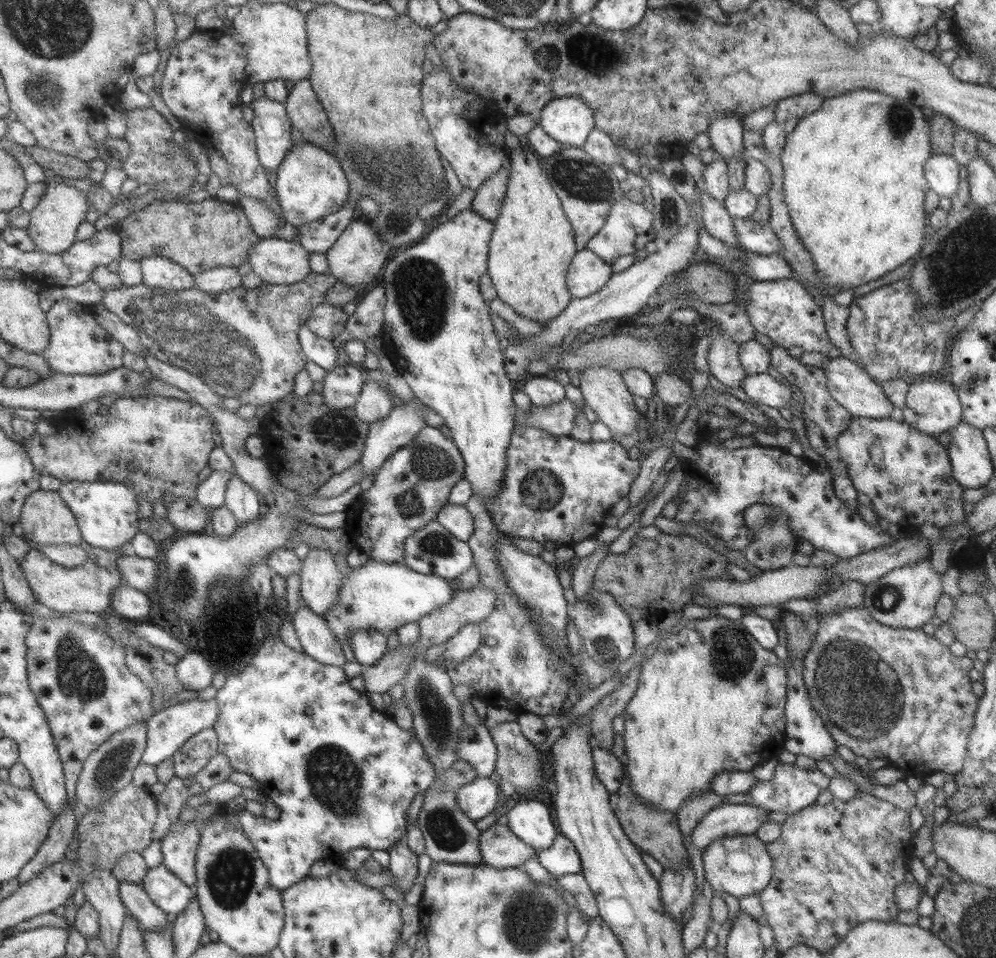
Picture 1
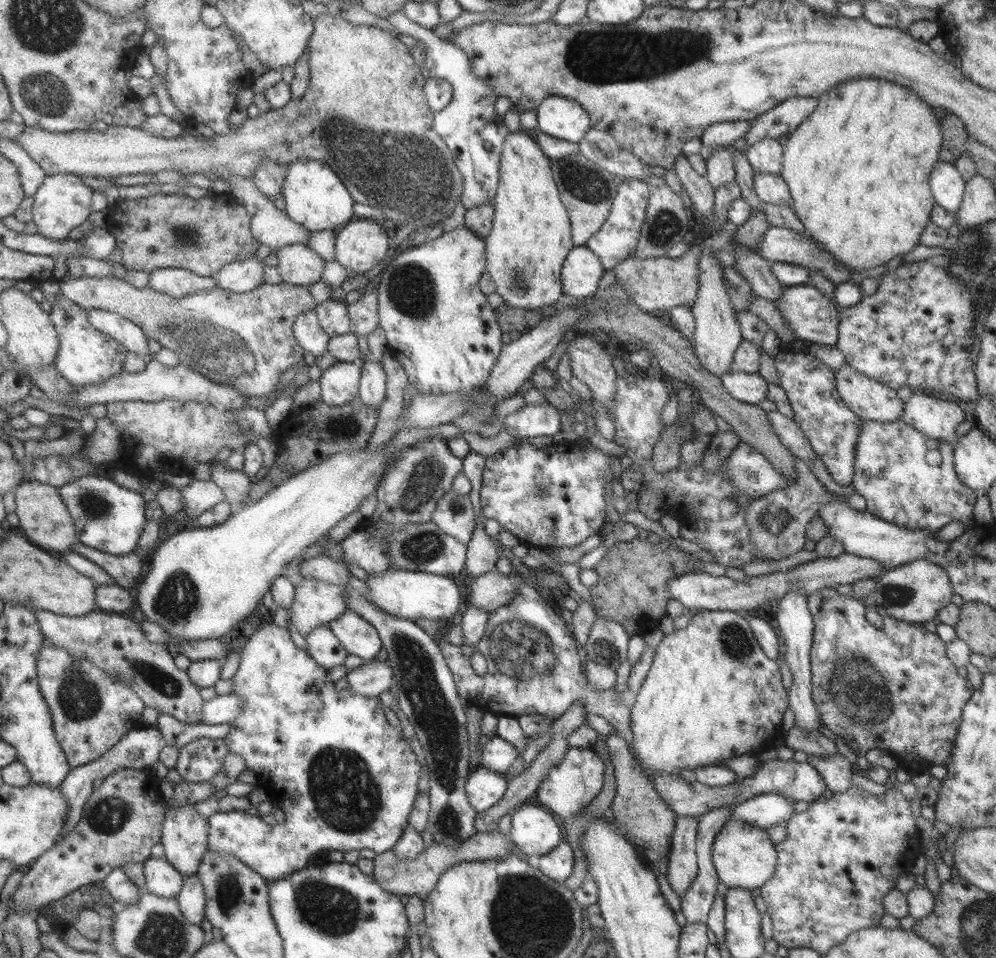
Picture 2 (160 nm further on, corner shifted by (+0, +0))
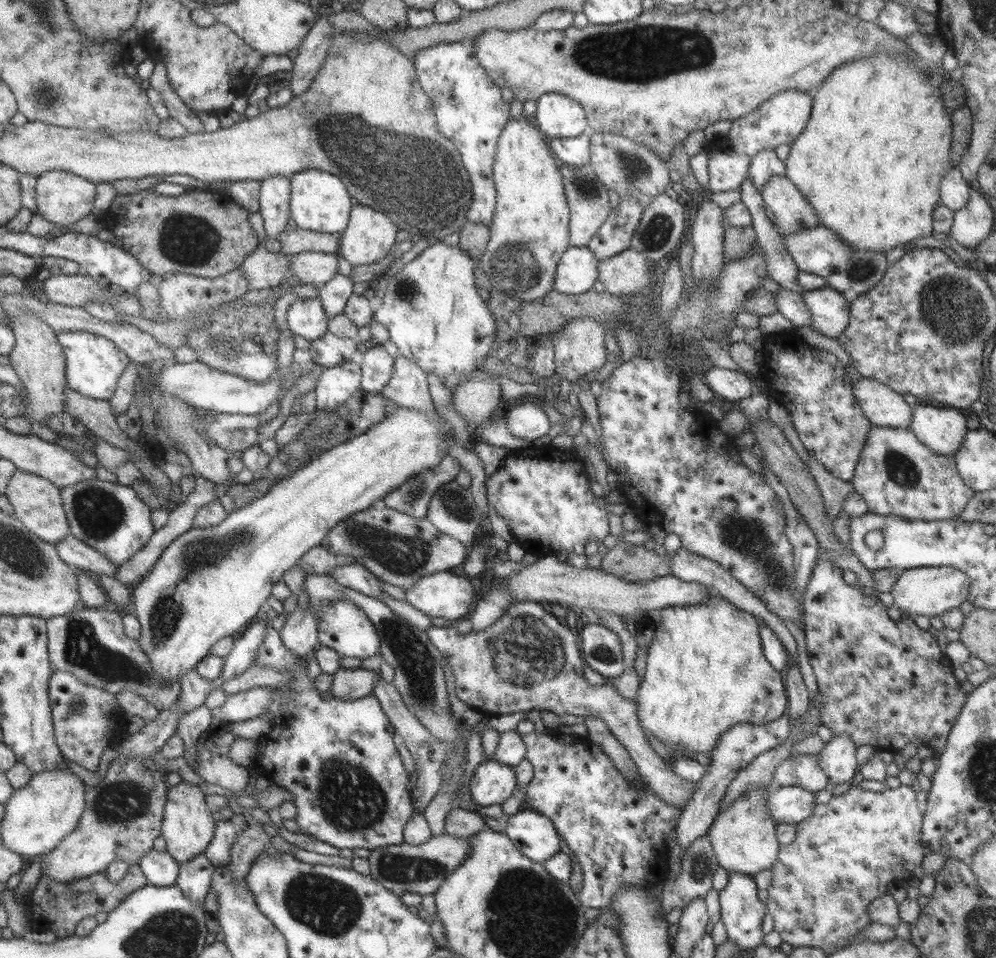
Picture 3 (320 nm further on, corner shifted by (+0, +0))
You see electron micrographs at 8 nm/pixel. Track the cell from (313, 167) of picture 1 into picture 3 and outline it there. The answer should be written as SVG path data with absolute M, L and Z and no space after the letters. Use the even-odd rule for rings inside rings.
M316 168L301 170L290 178L290 217L296 227L313 232L340 234L348 223L351 196L345 185L328 172Z

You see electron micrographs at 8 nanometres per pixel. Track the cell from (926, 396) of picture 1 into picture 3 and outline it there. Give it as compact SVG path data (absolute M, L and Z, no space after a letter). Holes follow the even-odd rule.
M919 402L911 411L911 433L935 454L954 455L963 442L967 426L965 411Z

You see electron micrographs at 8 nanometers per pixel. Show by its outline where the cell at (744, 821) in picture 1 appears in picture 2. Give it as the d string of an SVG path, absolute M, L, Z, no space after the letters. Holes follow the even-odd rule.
M775 792L757 794L736 804L728 819L739 819L743 824L766 830L779 823L787 823L794 814L795 803L791 798L785 798Z

